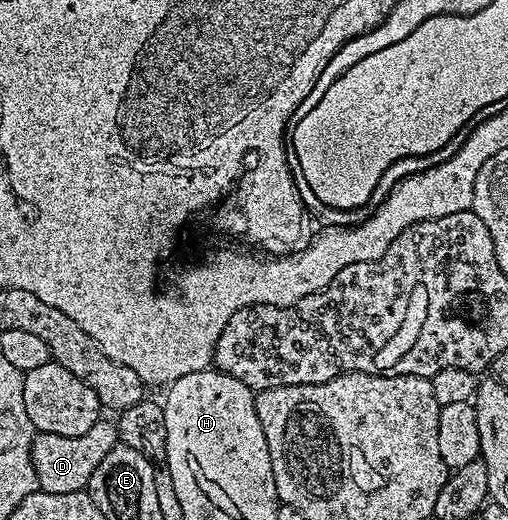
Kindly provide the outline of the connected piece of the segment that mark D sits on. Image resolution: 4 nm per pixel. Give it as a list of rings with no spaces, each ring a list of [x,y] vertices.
[[[106,417],[99,418],[98,423],[92,425],[88,433],[80,433],[80,437],[56,437],[52,433],[35,434],[30,442],[30,456],[36,469],[39,488],[48,493],[76,493],[87,490],[92,473],[96,473],[96,465],[100,465],[100,461],[104,461],[104,457],[108,457],[108,453],[112,453],[112,449],[119,446],[119,443],[118,428],[111,420],[109,423]]]

